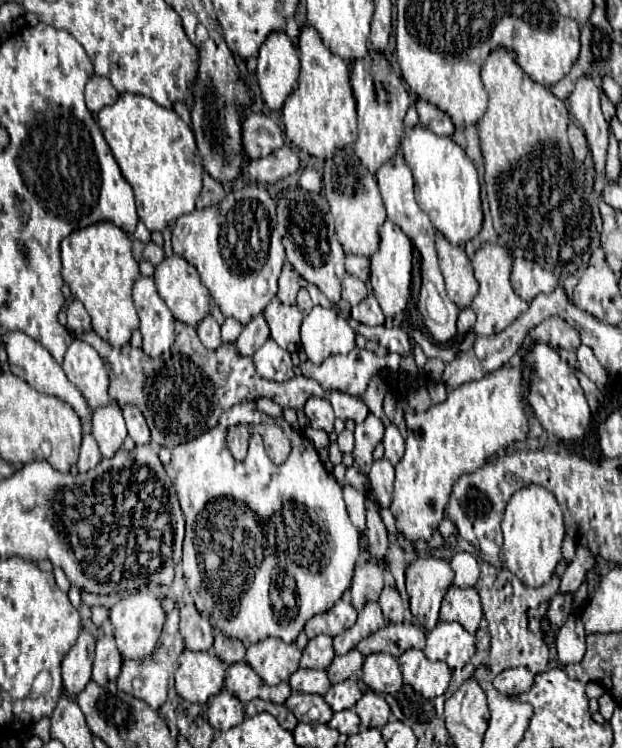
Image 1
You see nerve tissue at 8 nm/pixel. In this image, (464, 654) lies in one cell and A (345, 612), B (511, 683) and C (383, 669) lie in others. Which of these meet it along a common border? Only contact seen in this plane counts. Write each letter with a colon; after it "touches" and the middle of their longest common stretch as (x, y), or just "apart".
A: apart
B: apart
C: apart

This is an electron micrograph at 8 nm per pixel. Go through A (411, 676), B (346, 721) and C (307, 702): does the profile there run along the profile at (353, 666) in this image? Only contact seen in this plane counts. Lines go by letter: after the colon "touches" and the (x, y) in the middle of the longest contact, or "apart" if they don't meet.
A: apart
B: apart
C: apart

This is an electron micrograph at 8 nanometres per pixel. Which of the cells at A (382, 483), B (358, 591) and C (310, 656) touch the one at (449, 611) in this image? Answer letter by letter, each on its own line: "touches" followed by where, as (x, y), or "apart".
A: apart
B: apart
C: apart

